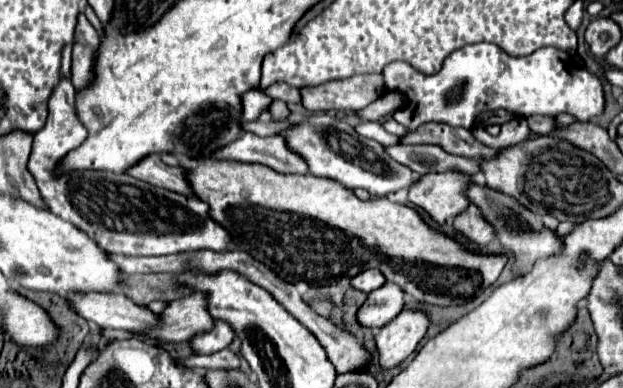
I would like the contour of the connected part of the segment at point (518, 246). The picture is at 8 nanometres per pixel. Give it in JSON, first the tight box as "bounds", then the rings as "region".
{"bounds":[466,182,564,276],"region":[[[470,182],[470,188],[466,188],[466,196],[468,196],[470,204],[478,206],[484,220],[488,220],[488,224],[492,224],[492,228],[496,230],[498,242],[514,254],[514,264],[512,264],[514,276],[530,270],[536,260],[556,256],[558,250],[564,248],[564,236],[546,228],[542,224],[542,220],[532,210],[524,208],[524,204],[518,204],[518,200],[514,200],[514,196],[506,196],[504,192],[498,192],[494,188],[490,188],[486,184],[478,184],[478,182]]]}

